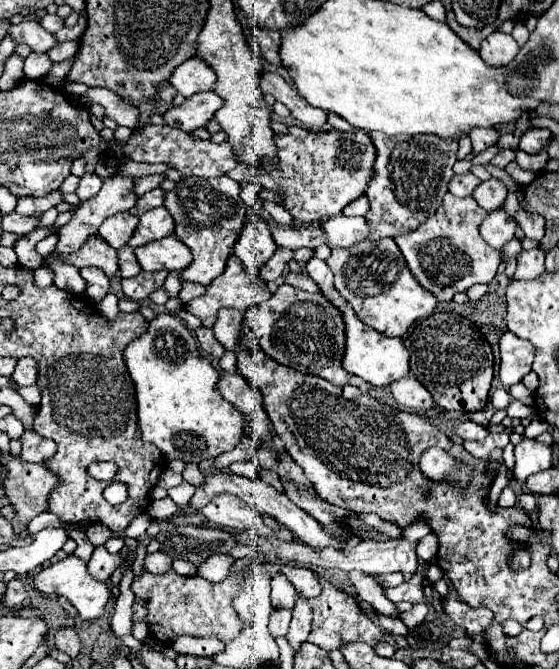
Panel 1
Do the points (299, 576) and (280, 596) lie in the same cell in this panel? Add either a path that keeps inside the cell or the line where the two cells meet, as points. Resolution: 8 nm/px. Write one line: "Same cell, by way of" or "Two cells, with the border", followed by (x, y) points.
Two cells, with the border (271, 578), (277, 576), (278, 574), (284, 575), (286, 577), (286, 580), (289, 580), (293, 584), (294, 590), (296, 591), (296, 596)

